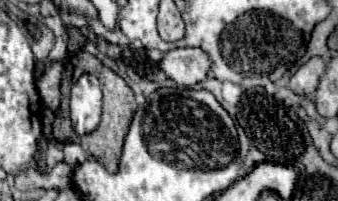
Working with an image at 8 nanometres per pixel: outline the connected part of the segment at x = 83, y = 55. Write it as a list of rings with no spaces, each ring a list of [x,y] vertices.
[[[84,50],[76,54],[76,68],[74,70],[84,70],[88,74],[94,74],[100,80],[102,94],[104,94],[104,100],[102,100],[102,120],[100,120],[100,124],[98,124],[98,128],[94,132],[86,134],[86,142],[88,142],[88,152],[98,162],[102,162],[108,172],[116,172],[118,160],[120,160],[120,154],[122,154],[124,136],[126,136],[130,120],[132,120],[132,116],[134,116],[136,108],[138,108],[136,100],[134,100],[134,94],[132,94],[130,86],[116,72],[106,68],[96,56],[92,56],[92,54],[84,52]]]

